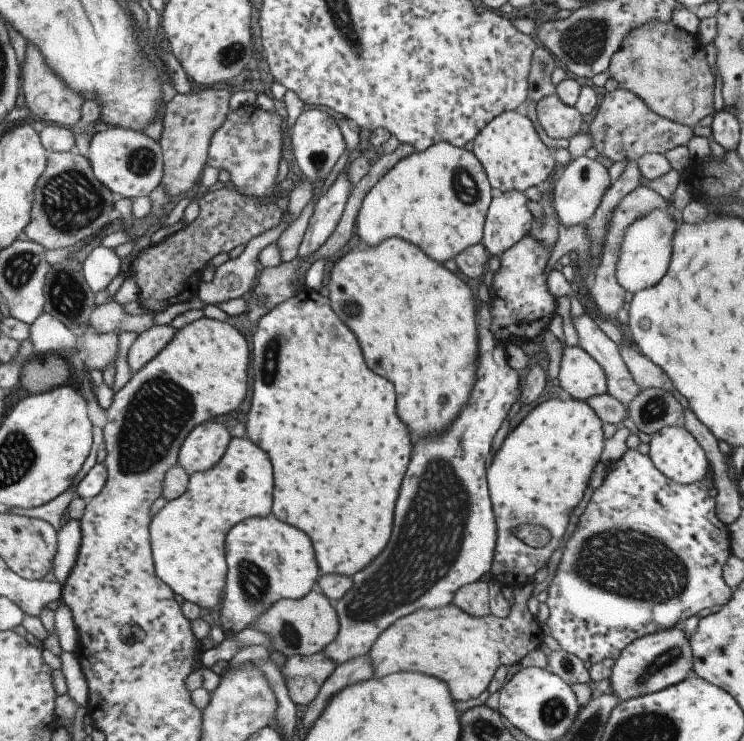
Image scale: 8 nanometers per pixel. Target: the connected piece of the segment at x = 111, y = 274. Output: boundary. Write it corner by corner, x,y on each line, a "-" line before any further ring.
97,246
89,252
81,264
82,277
88,290
99,294
101,288
106,290
109,282
117,276
121,268
121,259
115,254
113,248

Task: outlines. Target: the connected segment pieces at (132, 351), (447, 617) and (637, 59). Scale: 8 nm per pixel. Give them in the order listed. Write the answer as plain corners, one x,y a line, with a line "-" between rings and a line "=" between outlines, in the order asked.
169,324
153,325
138,334
127,350
126,362
131,372
137,372
149,362
175,336
175,328
=
529,580
523,586
514,587
513,602
509,603
509,614
505,618
499,618
493,614
475,618
465,614
453,604
435,609
423,607
399,618
397,622
393,622
379,634
369,649
369,664
373,666
373,676
383,678
393,672
417,672
445,682
453,700
464,701
476,698
487,689
493,673
499,666
507,668
511,664
517,664
527,652
539,648
539,640
542,636
539,623
535,616
527,611
525,605
526,601
531,599
533,586
532,580
=
671,21
645,22
645,26
636,26
623,38
611,57
609,76
619,89
638,96
655,114
693,127
701,118
715,112
715,79
705,61
703,45
699,34
678,29

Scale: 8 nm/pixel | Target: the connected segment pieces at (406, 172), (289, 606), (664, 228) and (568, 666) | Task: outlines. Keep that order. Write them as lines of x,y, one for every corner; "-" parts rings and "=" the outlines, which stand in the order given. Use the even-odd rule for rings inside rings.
436,142
421,152
413,151
409,156
401,158
371,186
357,210
355,232
361,244
366,246
377,246
379,242
393,237
411,242
425,256
442,265
463,250
479,245
485,212
493,194
481,163
471,151
448,142
=
317,589
309,591
297,600
277,600
255,618
250,628
259,630
269,638
269,650
291,655
311,656
322,651
335,638
338,630
338,618
333,603
=
671,208
665,212
659,212
659,210
651,210
651,212
647,212
645,216
641,216
641,218
637,218
635,222
631,222
627,228
625,228
625,232
623,232
621,237
621,242
619,242
619,250
617,250
617,262
615,262
615,278
616,282
625,292
631,292
631,294
636,293
638,290
643,290
657,284
659,282
659,278
665,274
665,270
667,270
667,266
669,266
669,258
671,258
671,238
673,238
673,234
675,234
675,224
673,223
672,217
668,212
=
551,650
551,654
546,655
547,672
556,674
567,686
572,684
591,684
587,668
579,658
572,654
567,654
564,650

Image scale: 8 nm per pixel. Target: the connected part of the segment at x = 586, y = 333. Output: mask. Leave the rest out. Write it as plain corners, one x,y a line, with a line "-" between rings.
585,312
573,318
572,325
577,332
577,345
601,366
607,393
627,409
631,400
641,394
642,389
633,382
627,366
621,360
617,345
597,328
597,324

